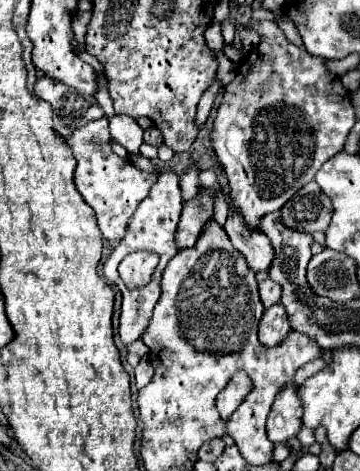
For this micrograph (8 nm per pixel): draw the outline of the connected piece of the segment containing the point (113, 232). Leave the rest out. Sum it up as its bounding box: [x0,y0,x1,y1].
[67,119,157,241]

